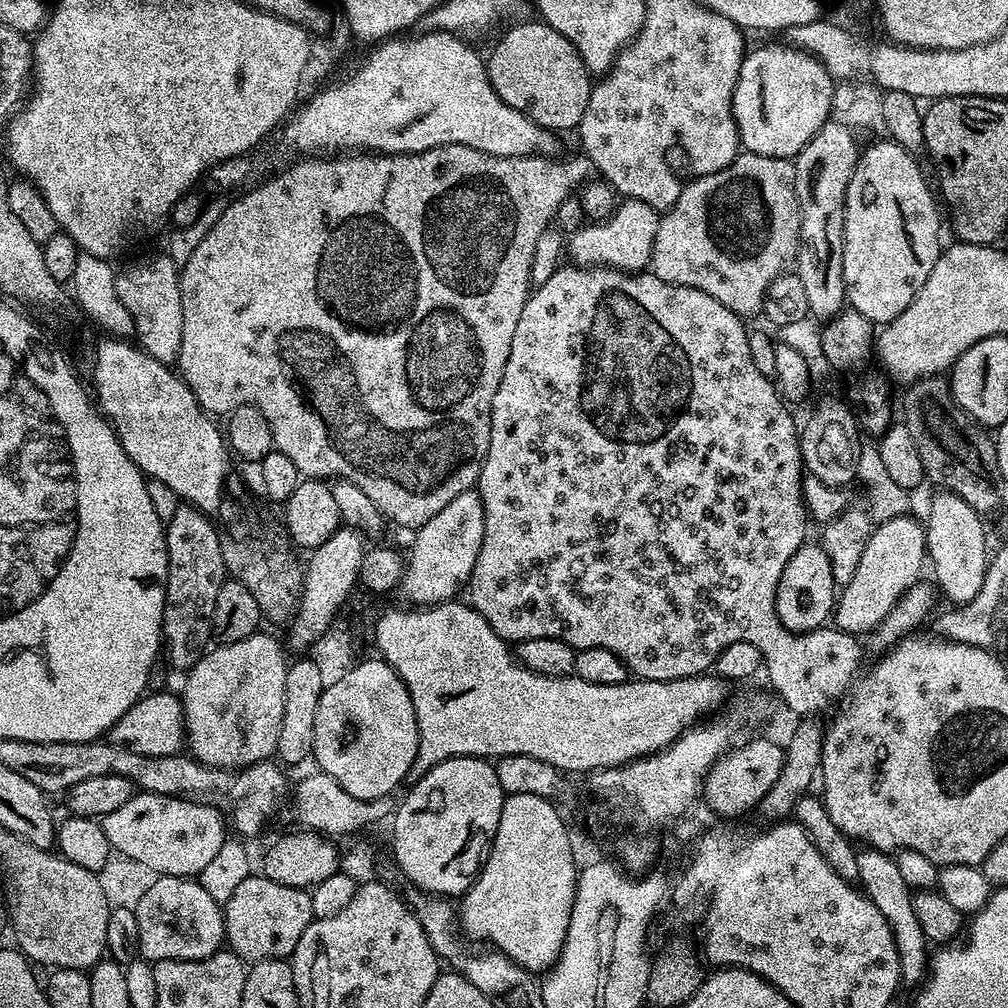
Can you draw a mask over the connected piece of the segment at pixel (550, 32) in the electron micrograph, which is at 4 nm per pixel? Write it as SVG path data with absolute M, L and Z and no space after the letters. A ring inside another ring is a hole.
M543 22L536 24L516 24L496 45L492 53L487 53L488 77L492 89L514 110L524 113L542 127L560 134L563 128L579 129L582 114L586 114L586 106L590 102L590 94L594 87L593 73L588 71L586 62L578 54L578 50L558 30L554 30Z

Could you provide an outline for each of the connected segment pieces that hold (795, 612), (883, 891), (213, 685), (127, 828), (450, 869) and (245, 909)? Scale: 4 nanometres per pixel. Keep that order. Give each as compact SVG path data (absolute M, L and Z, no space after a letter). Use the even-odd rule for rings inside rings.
M805 542L794 554L794 558L786 562L786 570L782 570L776 595L776 613L792 632L815 632L827 616L829 619L833 615L837 596L838 585L832 576L830 558L823 543Z
M865 847L863 850L857 851L856 858L858 880L863 891L878 906L878 910L882 910L882 914L888 919L888 924L892 927L894 942L898 950L901 981L905 985L912 983L915 985L917 982L923 981L930 967L930 942L925 938L922 926L918 926L918 918L914 918L912 892L906 878L902 878L902 873L899 872L895 859L889 853L878 852L874 848Z
M247 636L238 642L220 644L213 652L205 651L199 660L189 668L184 680L184 692L182 691L182 703L184 706L184 730L186 733L186 748L192 759L199 760L201 764L208 764L211 768L227 768L235 770L237 768L248 768L252 764L265 763L269 758L276 756L278 746L278 730L282 730L282 706L286 706L286 674L288 673L289 661L284 660L285 649L272 636Z
M143 790L137 791L131 798L130 802L126 802L123 806L118 806L118 810L114 810L110 814L106 814L102 817L102 823L104 825L104 833L106 838L112 844L113 849L119 855L124 856L126 859L133 859L134 862L140 862L145 866L150 866L152 870L156 870L161 876L181 876L196 878L202 870L206 870L206 865L214 859L214 854L218 854L218 850L224 845L226 839L226 833L224 833L224 824L226 828L226 820L222 817L221 809L199 800L189 800L183 796L167 796L166 794L158 794L157 792L145 792Z
M455 756L449 760L443 760L429 770L425 776L419 777L415 781L416 785L408 792L408 797L404 796L400 801L400 808L397 810L392 825L392 852L396 855L396 864L404 871L406 879L421 892L435 894L445 898L460 898L472 887L480 869L484 866L484 860L488 856L488 849L492 847L492 840L496 837L498 822L502 818L502 806L504 805L505 791L502 782L496 773L496 764L478 756Z
M250 874L242 878L241 884L234 889L234 894L230 894L222 909L227 947L245 962L291 957L292 951L298 946L298 938L302 938L306 926L310 926L314 919L311 891L294 886L282 886L263 874Z

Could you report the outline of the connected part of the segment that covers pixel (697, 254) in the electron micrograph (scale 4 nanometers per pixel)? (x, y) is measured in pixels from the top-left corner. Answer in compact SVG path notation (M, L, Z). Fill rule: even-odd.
M745 151L737 156L736 161L729 168L718 170L714 174L697 176L694 180L689 180L688 185L682 190L678 202L673 208L667 209L661 215L658 234L654 238L652 247L652 263L650 271L652 275L662 278L662 282L667 284L677 284L686 286L694 290L702 290L702 294L710 294L710 298L718 298L722 306L734 310L734 314L741 318L748 316L760 316L764 301L768 295L768 287L776 281L776 277L785 275L784 268L795 261L800 251L800 203L796 197L796 166L791 159L782 156L759 156L753 152Z

